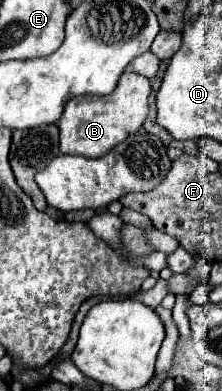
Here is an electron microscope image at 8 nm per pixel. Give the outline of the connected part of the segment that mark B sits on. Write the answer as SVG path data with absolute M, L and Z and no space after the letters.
M125 71L119 79L119 85L111 95L105 97L77 97L65 105L65 111L57 123L61 131L61 153L65 155L83 155L87 159L97 159L109 153L115 145L125 141L129 135L137 133L139 127L145 123L149 113L149 93L151 85L149 79L141 77L139 73Z

